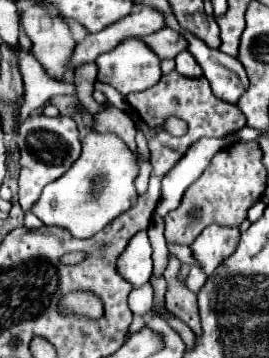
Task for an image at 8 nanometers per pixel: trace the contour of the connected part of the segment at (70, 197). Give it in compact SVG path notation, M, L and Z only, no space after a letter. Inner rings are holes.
M89 132L81 142L83 152L75 166L67 170L59 182L45 186L39 202L31 208L31 212L47 226L63 226L75 238L91 238L113 218L135 204L137 190L133 182L137 176L137 162L131 150L119 142L115 134Z

